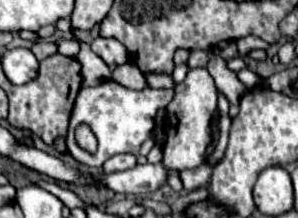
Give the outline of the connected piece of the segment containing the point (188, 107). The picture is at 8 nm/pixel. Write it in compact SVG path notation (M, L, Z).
M190 68L184 82L176 84L176 96L166 106L166 142L164 142L164 166L168 170L186 170L204 164L204 152L210 144L210 120L216 110L218 90L206 68Z

